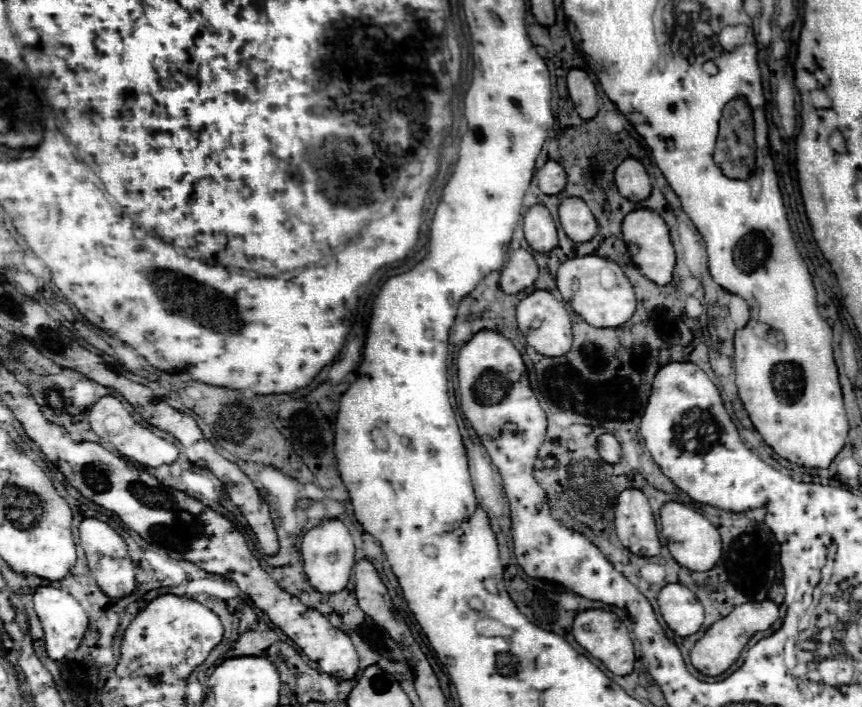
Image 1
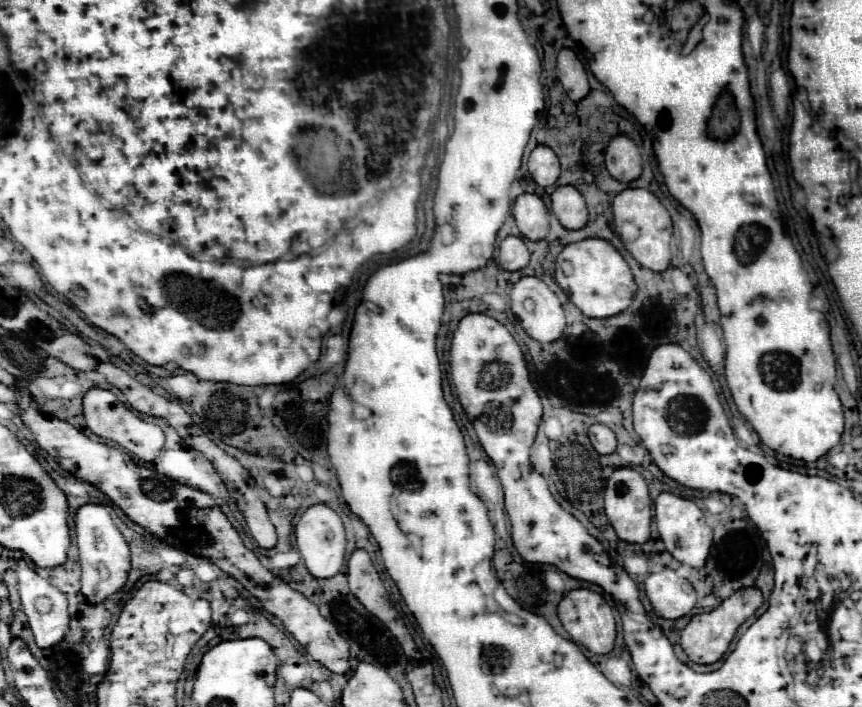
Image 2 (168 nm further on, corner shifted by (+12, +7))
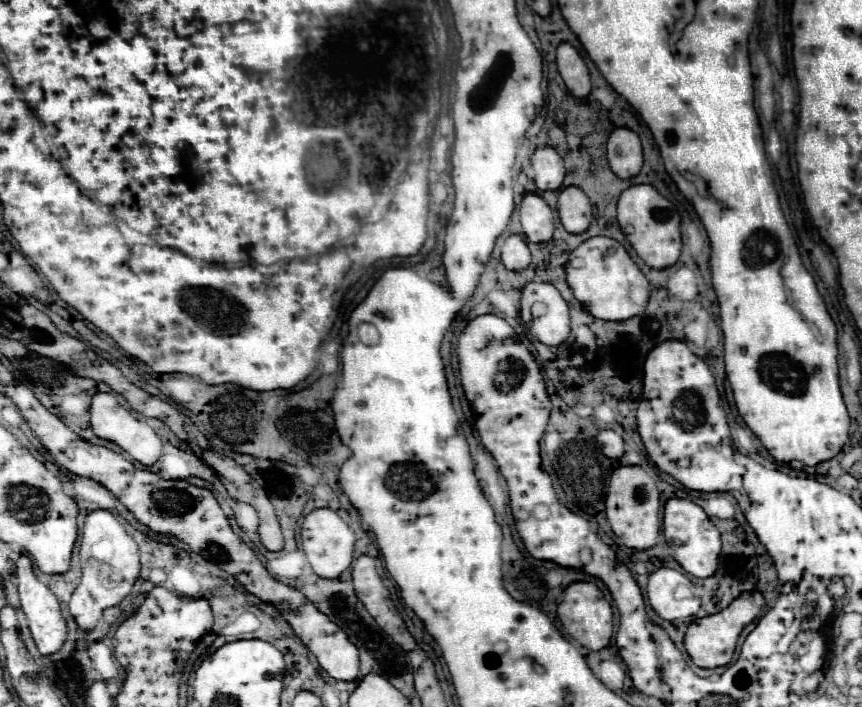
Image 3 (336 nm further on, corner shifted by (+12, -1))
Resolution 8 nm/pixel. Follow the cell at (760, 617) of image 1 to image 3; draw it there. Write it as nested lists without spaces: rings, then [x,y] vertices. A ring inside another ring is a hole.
[[[757,590],[743,592],[743,596],[735,598],[723,612],[693,620],[685,632],[685,642],[683,642],[693,664],[697,664],[699,668],[717,668],[717,666],[729,664],[741,630],[757,618],[757,614],[763,610],[763,604],[765,604],[765,600],[763,600],[761,592],[757,592]]]

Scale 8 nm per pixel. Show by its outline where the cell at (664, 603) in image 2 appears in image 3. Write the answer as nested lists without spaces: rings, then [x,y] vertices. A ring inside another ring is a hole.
[[[659,568],[649,576],[647,598],[663,620],[691,618],[701,610],[701,600],[692,594],[693,584],[686,573]]]

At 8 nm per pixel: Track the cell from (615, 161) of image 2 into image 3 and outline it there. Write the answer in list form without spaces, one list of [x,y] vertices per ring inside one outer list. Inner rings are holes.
[[[627,128],[613,130],[607,140],[607,160],[617,178],[629,180],[637,176],[643,166],[639,136]]]

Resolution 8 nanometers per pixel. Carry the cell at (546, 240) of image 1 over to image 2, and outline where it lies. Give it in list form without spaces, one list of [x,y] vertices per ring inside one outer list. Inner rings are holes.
[[[521,194],[515,200],[513,216],[521,234],[529,240],[543,240],[549,232],[549,214],[537,194]]]

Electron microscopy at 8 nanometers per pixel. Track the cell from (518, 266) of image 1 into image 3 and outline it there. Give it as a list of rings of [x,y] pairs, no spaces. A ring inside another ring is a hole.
[[[517,234],[509,236],[501,248],[501,260],[505,264],[507,270],[523,270],[529,266],[531,262],[531,254],[529,248],[525,244],[525,240]]]

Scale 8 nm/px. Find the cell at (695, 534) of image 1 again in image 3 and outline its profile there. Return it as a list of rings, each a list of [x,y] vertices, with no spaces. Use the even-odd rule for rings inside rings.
[[[679,498],[667,500],[663,508],[663,534],[673,550],[673,558],[683,566],[687,574],[707,578],[711,572],[715,572],[715,564],[721,552],[721,534],[695,502]]]

